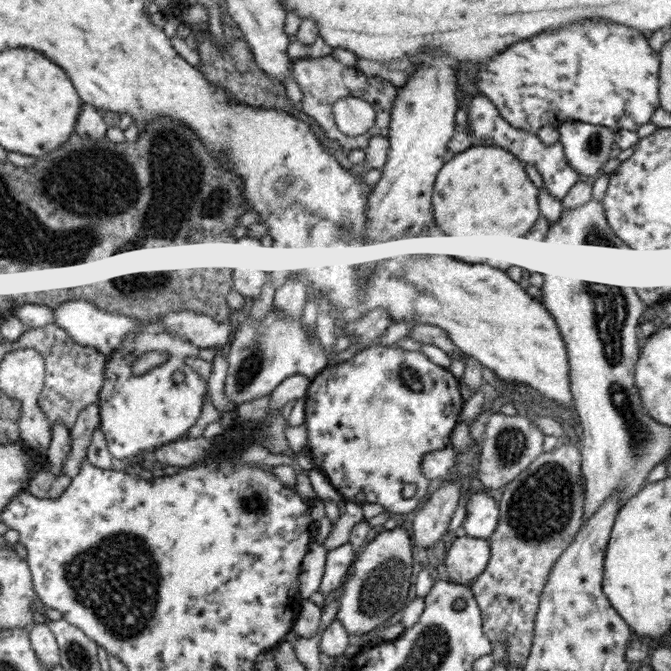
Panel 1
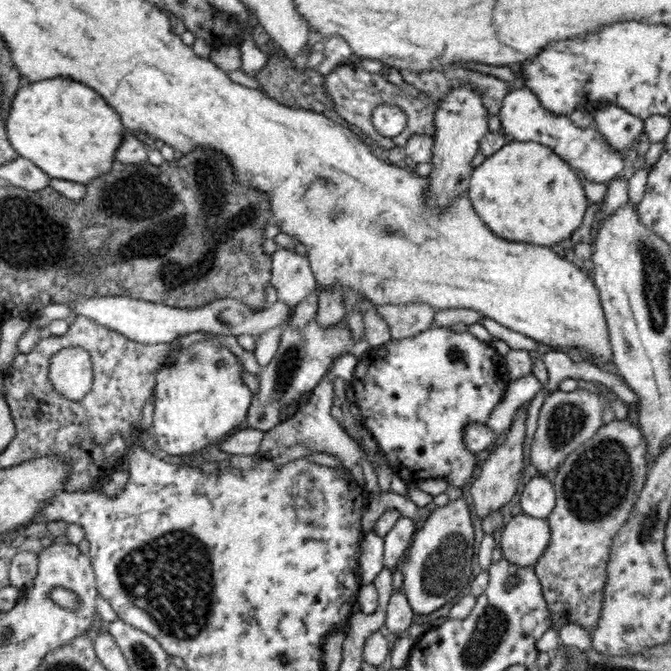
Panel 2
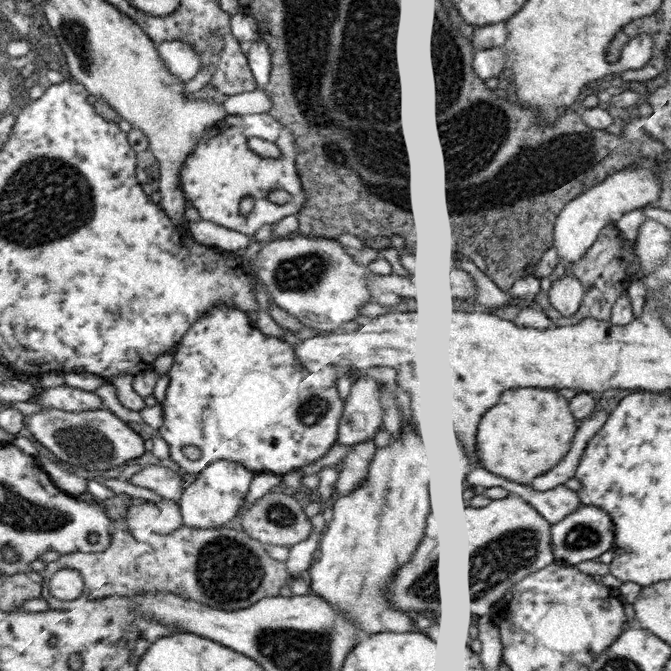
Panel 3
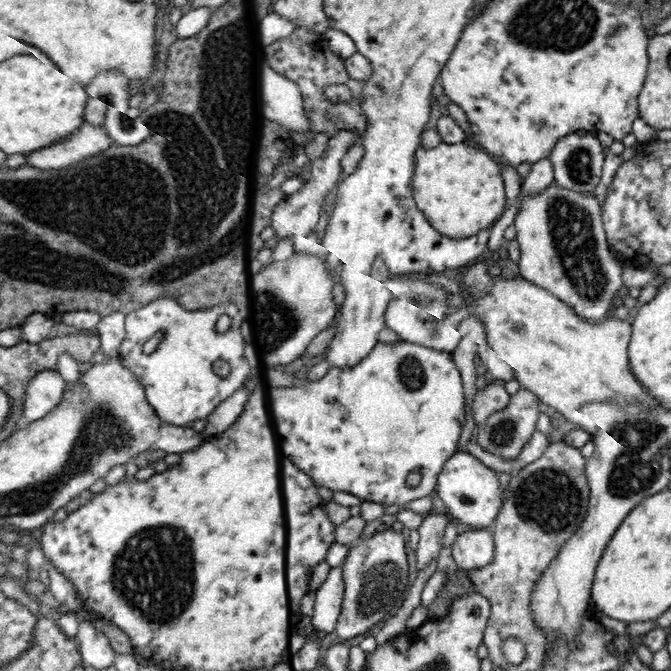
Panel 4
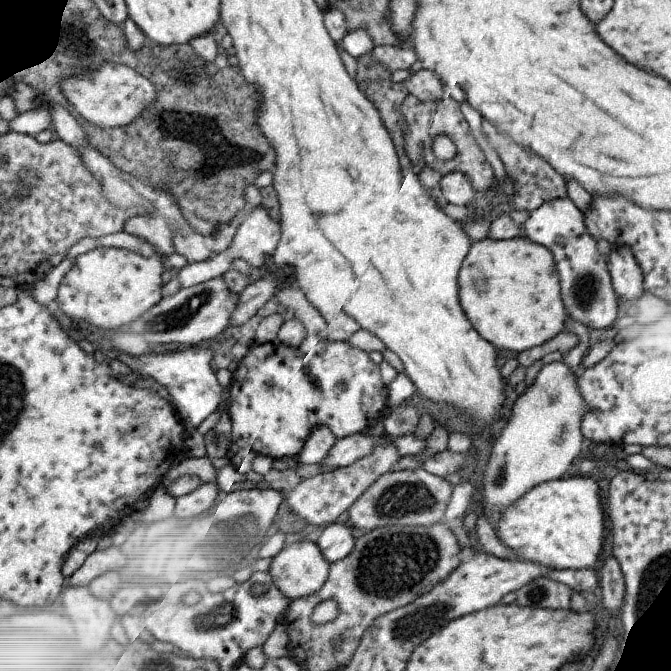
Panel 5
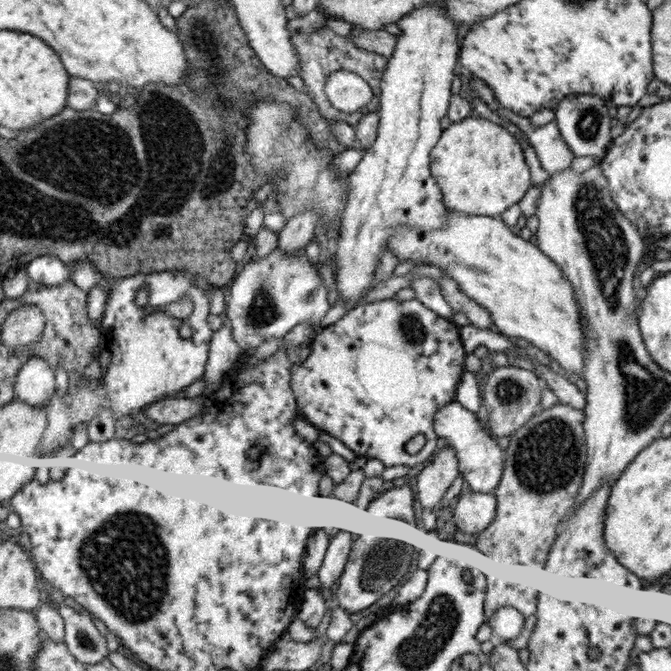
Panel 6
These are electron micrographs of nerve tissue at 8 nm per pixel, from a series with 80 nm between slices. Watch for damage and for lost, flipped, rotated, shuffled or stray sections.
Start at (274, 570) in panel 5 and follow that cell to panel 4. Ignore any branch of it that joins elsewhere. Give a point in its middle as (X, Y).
(472, 550)

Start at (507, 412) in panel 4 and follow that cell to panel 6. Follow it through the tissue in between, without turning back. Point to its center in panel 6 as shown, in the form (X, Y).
(511, 395)

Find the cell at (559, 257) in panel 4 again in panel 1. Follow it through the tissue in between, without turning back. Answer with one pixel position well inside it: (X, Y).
(596, 310)

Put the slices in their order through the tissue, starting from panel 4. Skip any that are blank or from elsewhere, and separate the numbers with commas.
4, 3, 6, 1, 2, 5

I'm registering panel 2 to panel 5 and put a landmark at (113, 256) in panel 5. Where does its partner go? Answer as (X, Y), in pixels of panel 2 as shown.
(186, 383)

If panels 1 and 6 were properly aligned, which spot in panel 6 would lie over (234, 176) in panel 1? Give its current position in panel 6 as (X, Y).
(230, 156)

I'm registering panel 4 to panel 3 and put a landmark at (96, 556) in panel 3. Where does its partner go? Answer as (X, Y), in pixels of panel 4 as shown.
(492, 613)

